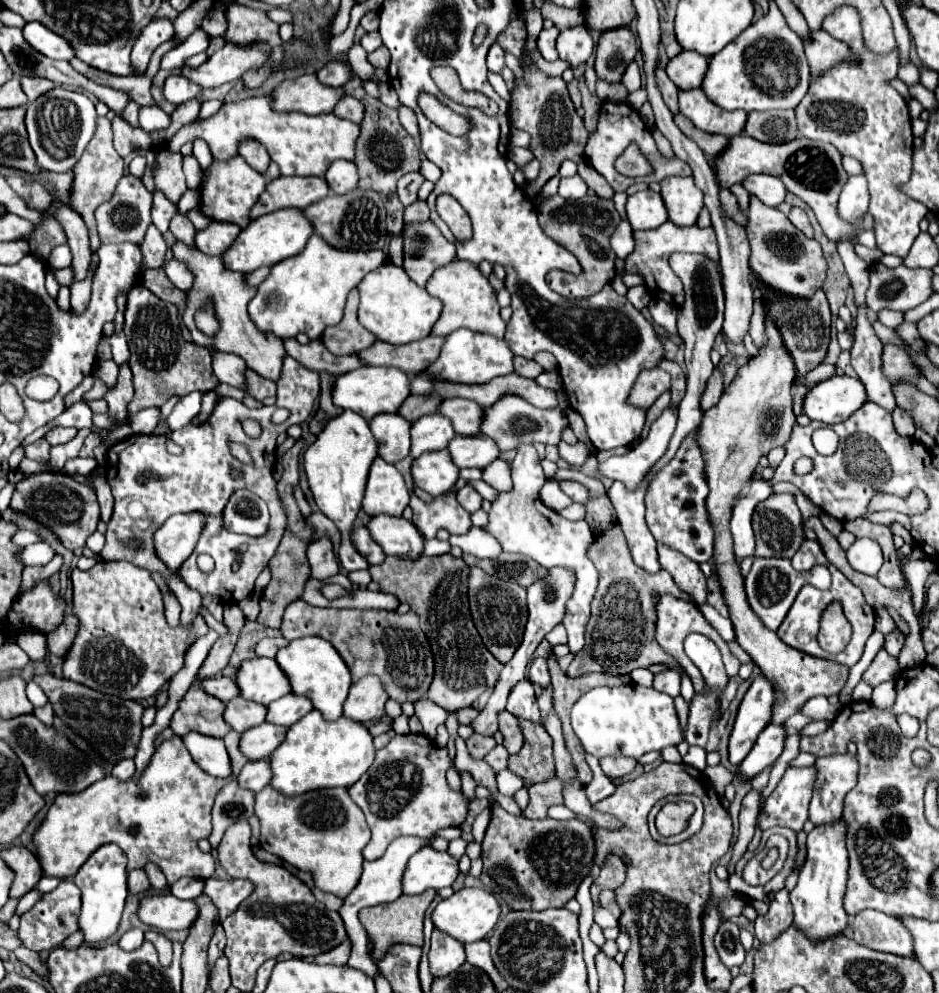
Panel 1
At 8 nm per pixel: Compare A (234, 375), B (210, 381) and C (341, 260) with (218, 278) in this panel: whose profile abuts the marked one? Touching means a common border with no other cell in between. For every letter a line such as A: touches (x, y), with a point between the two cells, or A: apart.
A: touches (230, 352)
B: touches (199, 345)
C: touches (254, 323)

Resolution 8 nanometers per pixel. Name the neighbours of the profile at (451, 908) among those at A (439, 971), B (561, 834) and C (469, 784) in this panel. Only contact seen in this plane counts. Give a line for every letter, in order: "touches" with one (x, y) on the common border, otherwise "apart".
A: touches (449, 935)
B: touches (490, 891)
C: apart

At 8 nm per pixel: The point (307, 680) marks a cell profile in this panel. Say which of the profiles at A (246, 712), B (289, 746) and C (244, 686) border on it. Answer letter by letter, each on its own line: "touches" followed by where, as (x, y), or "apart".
A: apart
B: touches (324, 718)
C: touches (284, 673)

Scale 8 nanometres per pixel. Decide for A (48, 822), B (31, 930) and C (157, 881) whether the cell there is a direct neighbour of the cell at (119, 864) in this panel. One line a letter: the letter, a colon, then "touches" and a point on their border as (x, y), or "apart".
A: touches (98, 847)
B: touches (81, 902)
C: apart

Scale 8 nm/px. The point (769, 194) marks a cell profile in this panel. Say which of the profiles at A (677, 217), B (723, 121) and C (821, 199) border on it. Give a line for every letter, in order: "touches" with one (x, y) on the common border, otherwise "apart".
A: apart
B: apart
C: touches (770, 175)

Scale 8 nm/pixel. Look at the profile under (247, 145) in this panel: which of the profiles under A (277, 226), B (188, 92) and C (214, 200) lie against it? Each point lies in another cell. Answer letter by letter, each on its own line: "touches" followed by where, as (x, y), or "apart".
A: apart
B: apart
C: touches (250, 165)

